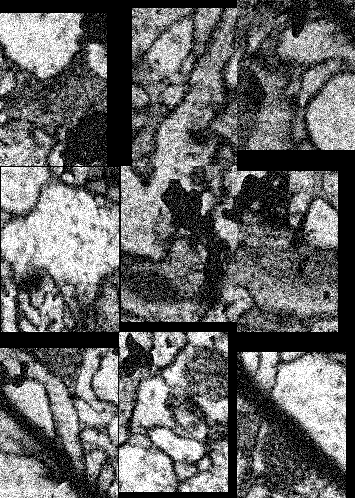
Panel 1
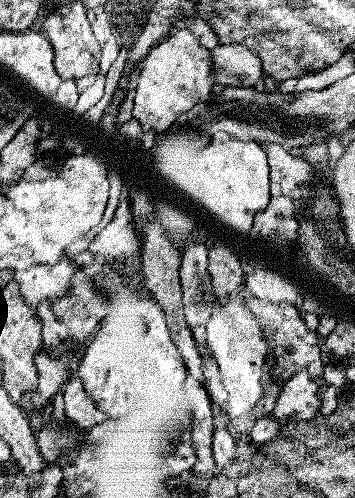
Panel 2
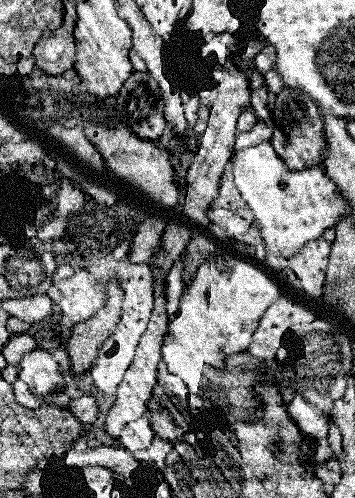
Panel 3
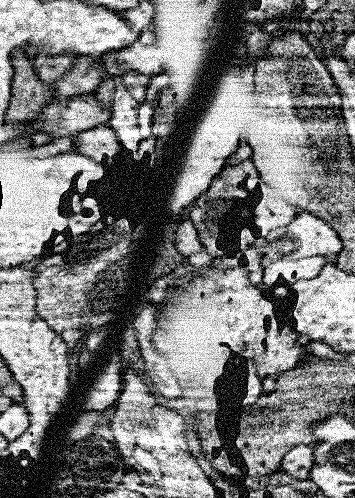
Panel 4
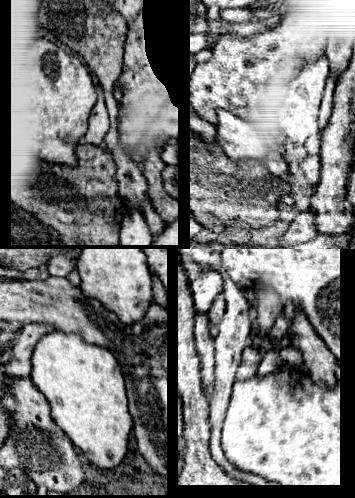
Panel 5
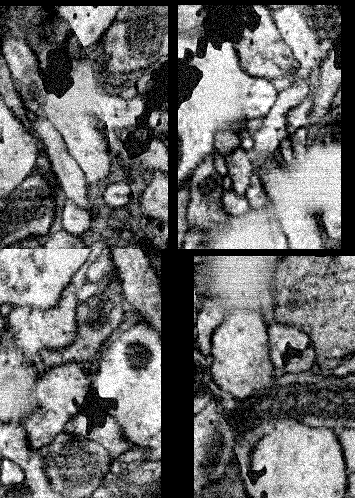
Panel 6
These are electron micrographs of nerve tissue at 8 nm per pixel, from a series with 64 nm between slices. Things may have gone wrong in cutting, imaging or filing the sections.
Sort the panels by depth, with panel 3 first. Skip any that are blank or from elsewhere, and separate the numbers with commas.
3, 6, 2, 5, 1, 4

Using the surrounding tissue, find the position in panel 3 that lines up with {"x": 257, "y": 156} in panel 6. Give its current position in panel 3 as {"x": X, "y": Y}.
{"x": 240, "y": 78}

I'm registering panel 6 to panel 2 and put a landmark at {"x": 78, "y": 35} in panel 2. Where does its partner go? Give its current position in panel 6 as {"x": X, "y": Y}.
{"x": 262, "y": 35}

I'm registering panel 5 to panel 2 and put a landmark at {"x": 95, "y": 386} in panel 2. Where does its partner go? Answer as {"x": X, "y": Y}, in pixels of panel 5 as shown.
{"x": 83, "y": 109}

